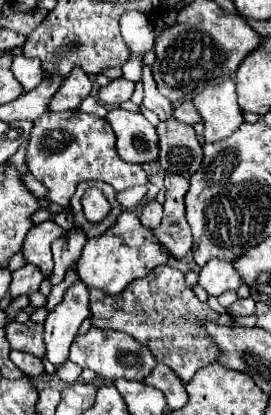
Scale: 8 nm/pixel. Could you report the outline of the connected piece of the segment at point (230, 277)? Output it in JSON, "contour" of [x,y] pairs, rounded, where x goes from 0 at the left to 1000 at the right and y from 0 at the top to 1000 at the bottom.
{"contour":[[[782,622],[745,651],[738,651],[738,689],[753,689],[753,699],[775,713],[812,713],[834,699],[878,699],[900,675],[893,665],[871,655],[871,646],[856,641],[856,631],[834,627],[804,627]]]}

